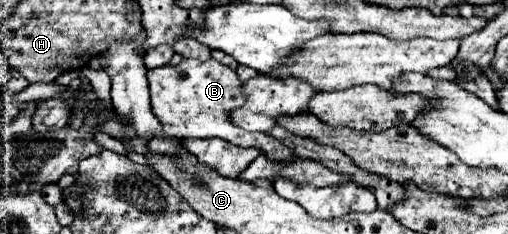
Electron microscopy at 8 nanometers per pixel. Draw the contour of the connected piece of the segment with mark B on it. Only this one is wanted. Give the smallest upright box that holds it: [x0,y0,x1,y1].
[147,59,293,161]

